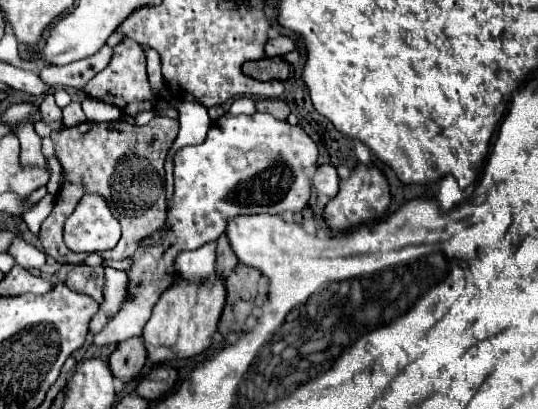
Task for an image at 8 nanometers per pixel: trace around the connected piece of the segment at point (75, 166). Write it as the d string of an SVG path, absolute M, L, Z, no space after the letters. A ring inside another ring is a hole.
M51 93L41 103L41 115L45 123L61 125L57 131L51 133L51 139L57 145L57 157L65 171L65 181L61 191L55 197L55 207L49 213L49 217L41 223L41 229L39 229L39 241L45 253L55 257L61 263L71 263L71 265L81 263L81 261L75 261L77 255L71 255L71 251L65 247L65 243L61 241L61 233L63 233L63 223L67 215L71 215L81 195L95 191L107 197L123 227L123 235L119 243L111 251L103 253L105 259L121 261L125 257L131 257L137 251L141 239L153 233L157 227L161 227L167 219L163 165L177 137L179 121L171 117L155 117L145 127L135 127L125 121L115 121L115 123L85 121L81 125L65 127L62 109L55 103Z

